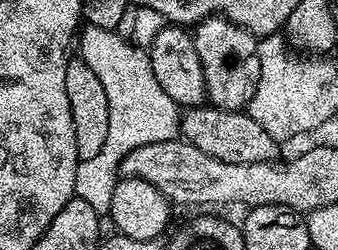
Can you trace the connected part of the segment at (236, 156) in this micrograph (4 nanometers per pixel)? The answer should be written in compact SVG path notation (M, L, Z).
M202 105L190 107L182 114L180 134L185 142L203 149L211 157L228 163L271 163L278 158L278 144L244 110L228 111L222 107Z

